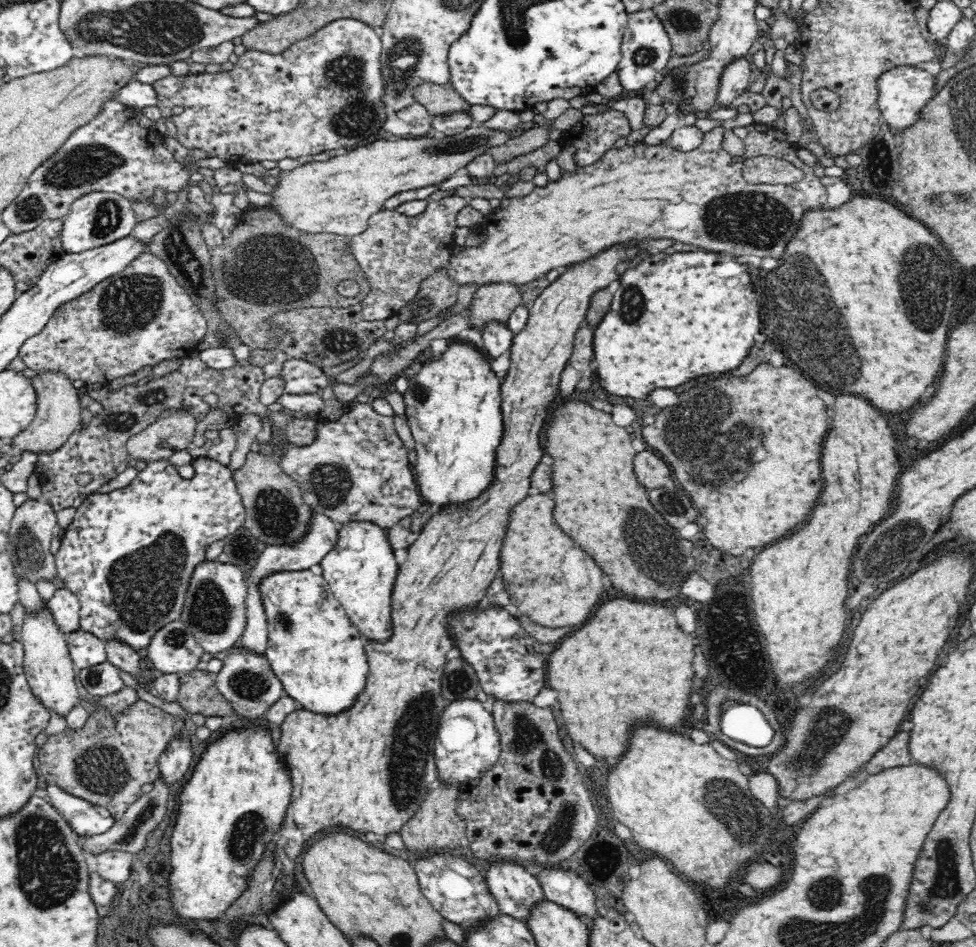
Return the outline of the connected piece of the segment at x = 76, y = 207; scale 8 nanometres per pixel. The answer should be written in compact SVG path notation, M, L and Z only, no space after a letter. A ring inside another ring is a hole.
M89 192L77 198L61 221L61 245L68 254L84 252L124 238L133 232L137 224L131 202L115 192Z

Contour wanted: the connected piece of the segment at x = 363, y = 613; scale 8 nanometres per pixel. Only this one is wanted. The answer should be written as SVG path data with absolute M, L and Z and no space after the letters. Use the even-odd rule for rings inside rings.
M370 521L340 525L334 548L321 560L323 577L348 618L370 640L384 642L392 634L391 596L399 571L386 529Z

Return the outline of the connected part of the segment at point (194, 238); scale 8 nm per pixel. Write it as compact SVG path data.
M188 200L183 208L168 221L167 226L150 239L147 246L150 248L150 253L164 261L164 265L168 267L170 274L174 275L178 285L188 292L194 305L204 315L208 328L206 328L206 335L197 346L197 350L201 351L208 348L230 348L233 350L242 345L243 341L237 336L237 331L220 317L221 313L217 310L215 283L211 272L211 251L206 246L201 233L200 212L196 213L189 206L192 204Z

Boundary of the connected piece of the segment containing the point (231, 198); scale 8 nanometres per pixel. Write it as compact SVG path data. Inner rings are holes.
M218 186L213 187L212 190L210 203L215 207L214 225L223 237L229 237L242 220L244 210L236 206L237 196L235 194L222 194Z

